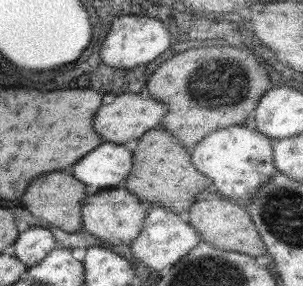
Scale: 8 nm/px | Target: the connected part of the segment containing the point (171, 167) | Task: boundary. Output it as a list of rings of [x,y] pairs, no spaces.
[[[157,129],[145,131],[143,137],[137,141],[137,147],[133,149],[133,167],[125,181],[129,192],[139,201],[149,201],[148,207],[159,206],[175,213],[187,211],[195,195],[211,183],[189,163],[189,155],[179,145],[179,141],[171,137],[167,131]]]

